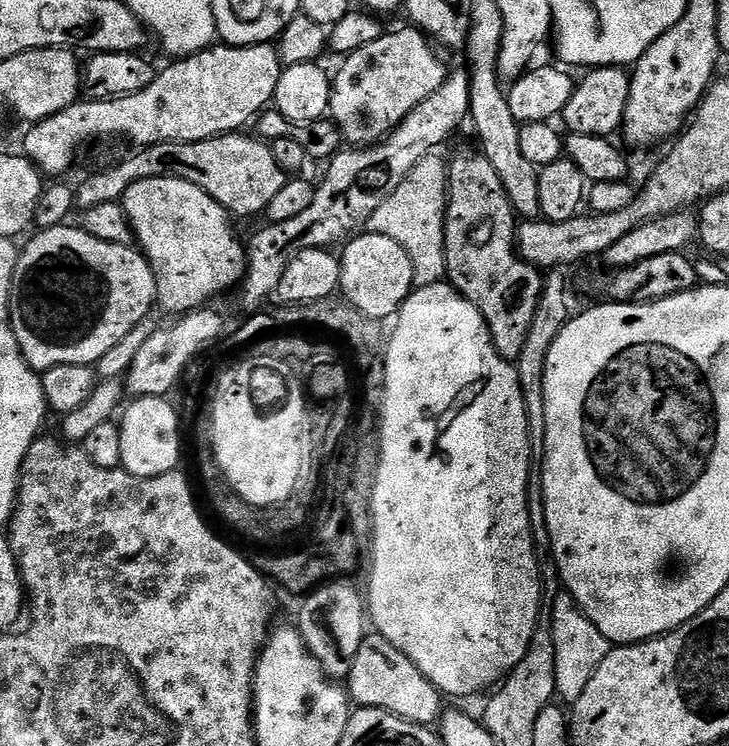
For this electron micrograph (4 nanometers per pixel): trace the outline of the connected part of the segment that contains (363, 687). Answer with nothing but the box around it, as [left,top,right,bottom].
[346,634,442,726]

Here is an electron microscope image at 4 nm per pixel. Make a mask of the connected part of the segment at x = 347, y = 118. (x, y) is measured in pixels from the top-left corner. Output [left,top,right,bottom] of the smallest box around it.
[330,27,446,145]

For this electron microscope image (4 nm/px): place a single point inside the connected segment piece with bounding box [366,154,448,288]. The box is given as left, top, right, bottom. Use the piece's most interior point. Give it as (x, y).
(413, 215)

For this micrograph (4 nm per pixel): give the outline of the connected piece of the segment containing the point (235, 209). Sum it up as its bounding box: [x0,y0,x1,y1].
[75,134,286,217]

